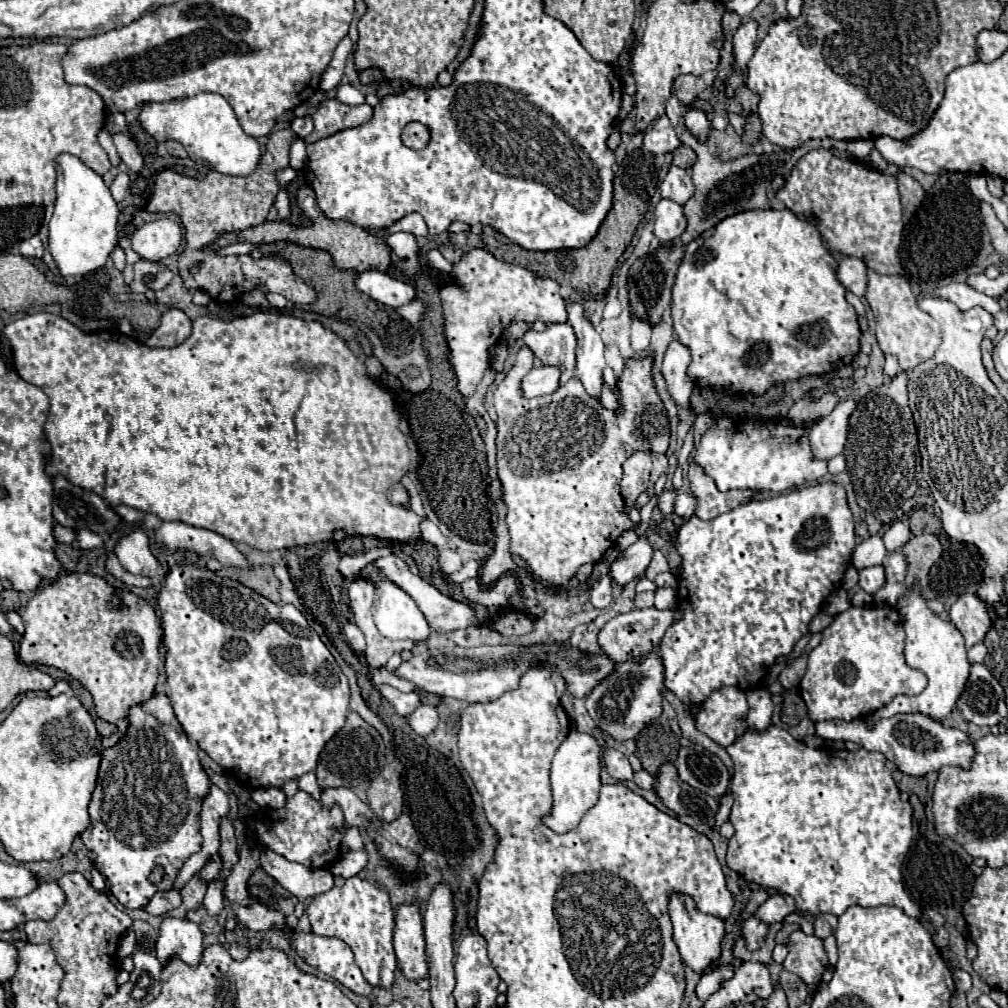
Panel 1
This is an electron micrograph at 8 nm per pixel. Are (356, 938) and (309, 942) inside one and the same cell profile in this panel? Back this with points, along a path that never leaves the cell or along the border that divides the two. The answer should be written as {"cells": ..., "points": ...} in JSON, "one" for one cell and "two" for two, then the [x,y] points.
{"cells":"two","points":[[312,932],[326,937],[338,937],[346,945],[349,945],[354,954],[355,964],[358,964],[358,967],[362,970],[364,979],[373,986]]}

